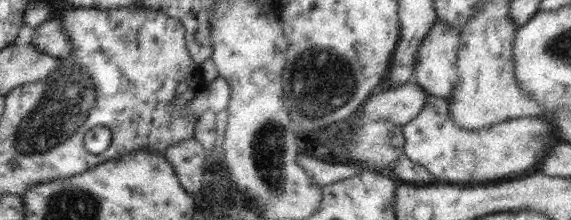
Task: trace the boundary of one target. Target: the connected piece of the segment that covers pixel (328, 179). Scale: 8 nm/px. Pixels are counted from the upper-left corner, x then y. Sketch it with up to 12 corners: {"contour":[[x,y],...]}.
{"contour":[[298,155],[297,162],[319,186],[359,174],[343,165]]}

